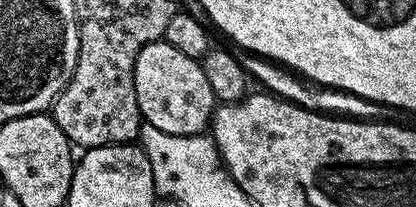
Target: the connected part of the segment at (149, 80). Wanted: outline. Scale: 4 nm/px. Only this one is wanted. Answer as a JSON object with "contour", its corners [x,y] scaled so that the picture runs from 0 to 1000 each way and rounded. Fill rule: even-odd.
{"contour":[[[392,198],[351,217],[332,256],[322,295],[322,430],[339,580],[370,604],[370,623],[389,623],[389,643],[488,652],[524,512],[483,290],[447,275],[447,256],[428,256],[418,217]]]}

